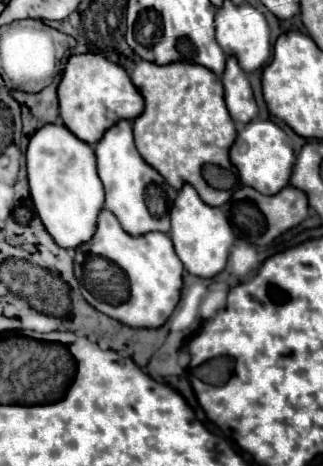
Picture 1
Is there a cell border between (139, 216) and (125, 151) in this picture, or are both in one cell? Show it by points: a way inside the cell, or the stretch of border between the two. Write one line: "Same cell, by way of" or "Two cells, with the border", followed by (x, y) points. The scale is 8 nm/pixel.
Same cell, by way of (131, 205)

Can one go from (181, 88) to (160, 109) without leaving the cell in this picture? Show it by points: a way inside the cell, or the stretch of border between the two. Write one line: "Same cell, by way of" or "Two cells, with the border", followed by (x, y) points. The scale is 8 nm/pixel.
Same cell, by way of (173, 101)

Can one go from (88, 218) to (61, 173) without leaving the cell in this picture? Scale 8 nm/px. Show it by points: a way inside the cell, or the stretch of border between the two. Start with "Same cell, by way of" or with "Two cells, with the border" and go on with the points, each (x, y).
Same cell, by way of (84, 195)

